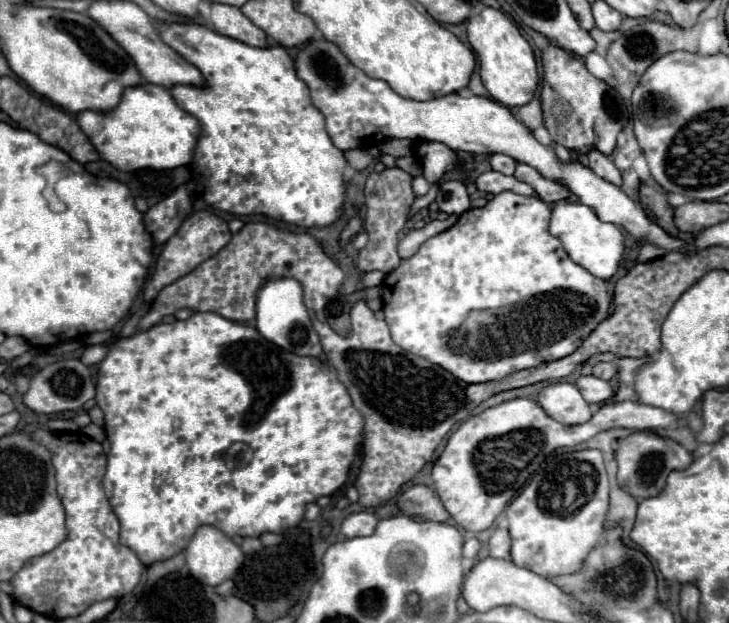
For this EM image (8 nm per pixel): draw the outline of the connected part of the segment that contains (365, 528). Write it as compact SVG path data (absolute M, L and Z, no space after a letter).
M359 511L359 513L351 513L343 525L341 525L341 533L345 537L361 537L361 535L371 535L373 527L377 525L377 519L373 513L367 511Z

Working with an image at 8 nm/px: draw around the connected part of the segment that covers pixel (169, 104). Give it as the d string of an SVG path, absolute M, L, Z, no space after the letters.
M151 83L127 87L113 113L101 115L95 111L83 111L77 115L77 121L79 127L89 135L101 159L109 161L121 171L175 169L189 165L201 133L197 119L177 107L169 89Z

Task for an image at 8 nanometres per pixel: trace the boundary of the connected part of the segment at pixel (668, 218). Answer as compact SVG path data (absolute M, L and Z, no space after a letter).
M641 185L641 205L651 221L655 221L659 227L663 227L665 233L671 237L677 237L679 231L673 223L673 207L667 203L667 195L651 185Z

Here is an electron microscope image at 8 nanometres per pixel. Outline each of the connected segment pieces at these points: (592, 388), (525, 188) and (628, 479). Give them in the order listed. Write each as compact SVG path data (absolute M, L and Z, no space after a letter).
M593 375L579 377L577 389L581 391L581 395L587 403L605 403L613 397L613 389L611 389L609 381L593 377Z
M487 171L487 173L481 173L477 179L475 179L475 187L483 193L489 193L489 195L497 195L497 193L503 193L503 191L513 191L513 193L519 193L519 195L533 195L535 189L515 177L507 177L507 175L501 175L497 171Z
M637 431L625 437L623 441L619 441L615 459L619 463L619 473L617 473L619 485L637 501L641 501L641 499L659 495L661 489L665 487L665 479L669 471L687 469L689 463L693 461L693 455L685 447L681 447L677 441L663 439L651 431Z

